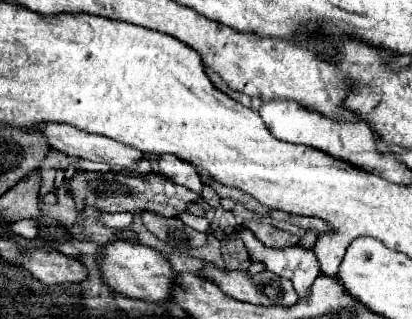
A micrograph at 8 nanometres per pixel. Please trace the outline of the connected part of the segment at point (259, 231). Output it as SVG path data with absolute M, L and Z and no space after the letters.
M250 221L246 223L248 229L254 231L254 235L268 247L284 247L284 245L298 245L298 237L286 233L286 231L280 231L272 225L264 225L264 223L256 223L256 221Z

